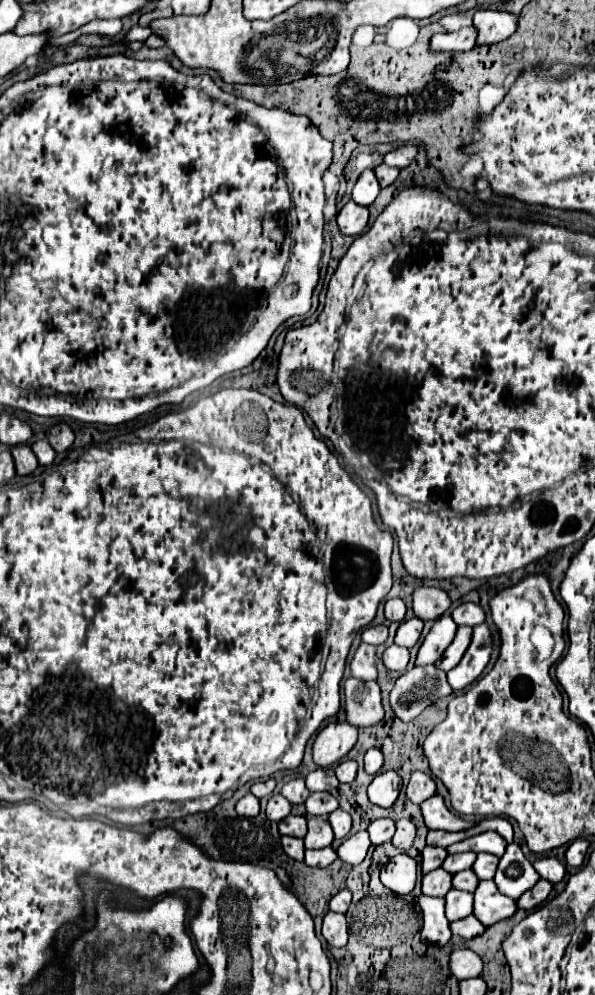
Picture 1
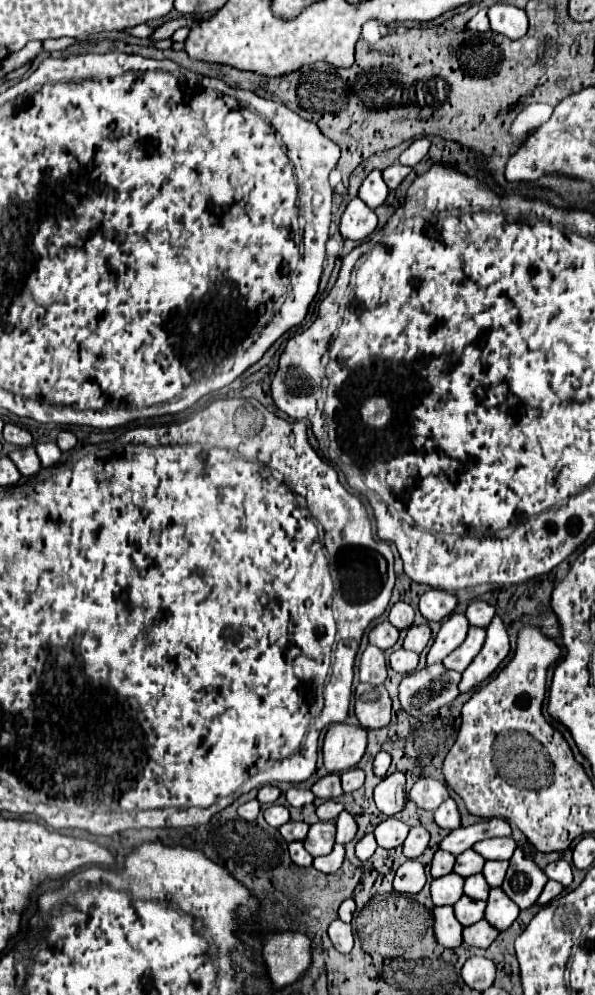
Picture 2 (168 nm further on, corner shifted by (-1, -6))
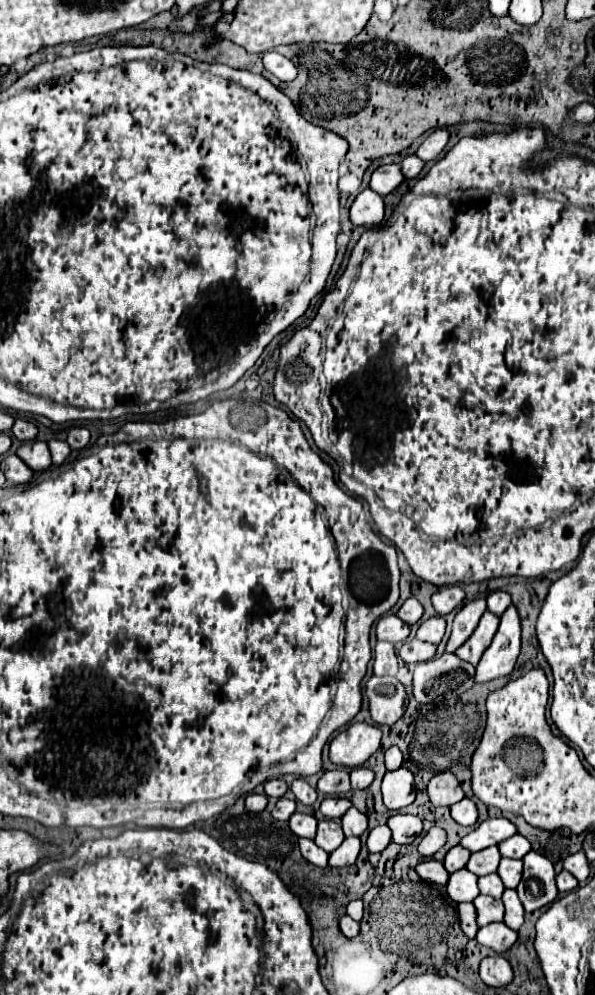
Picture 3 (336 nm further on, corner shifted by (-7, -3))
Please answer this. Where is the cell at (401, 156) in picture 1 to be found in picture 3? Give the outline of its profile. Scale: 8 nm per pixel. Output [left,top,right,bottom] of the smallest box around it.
[415,130,449,162]

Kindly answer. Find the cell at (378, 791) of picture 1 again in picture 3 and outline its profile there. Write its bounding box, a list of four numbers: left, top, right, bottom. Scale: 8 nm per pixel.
[383,768,415,810]

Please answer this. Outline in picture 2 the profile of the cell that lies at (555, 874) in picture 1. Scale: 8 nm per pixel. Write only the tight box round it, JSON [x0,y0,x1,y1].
[545,859,573,887]

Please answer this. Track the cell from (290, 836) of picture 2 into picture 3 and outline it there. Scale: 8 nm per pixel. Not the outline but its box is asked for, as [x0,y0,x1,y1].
[289,812,317,838]

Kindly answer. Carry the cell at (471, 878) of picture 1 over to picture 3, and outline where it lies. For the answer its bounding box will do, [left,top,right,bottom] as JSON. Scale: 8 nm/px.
[479,874,505,898]

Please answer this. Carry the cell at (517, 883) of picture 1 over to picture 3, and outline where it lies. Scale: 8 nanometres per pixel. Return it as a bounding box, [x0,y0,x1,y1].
[517,850,557,912]

